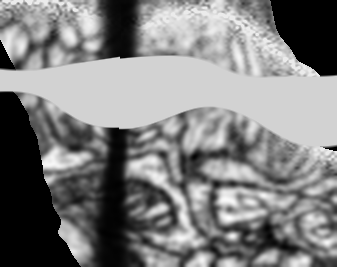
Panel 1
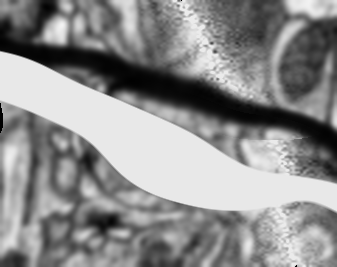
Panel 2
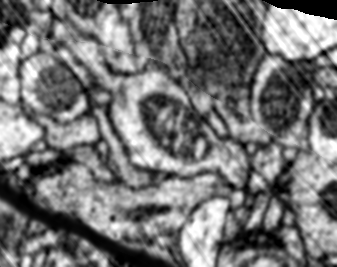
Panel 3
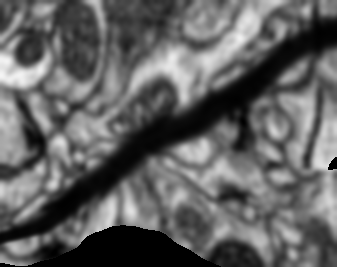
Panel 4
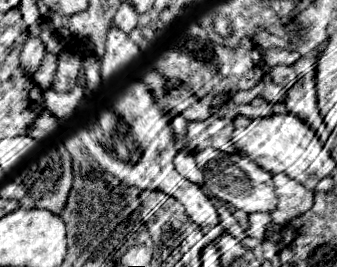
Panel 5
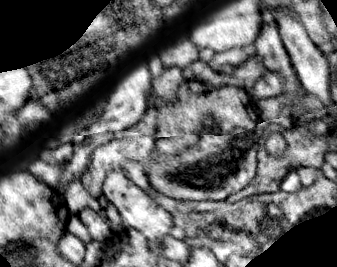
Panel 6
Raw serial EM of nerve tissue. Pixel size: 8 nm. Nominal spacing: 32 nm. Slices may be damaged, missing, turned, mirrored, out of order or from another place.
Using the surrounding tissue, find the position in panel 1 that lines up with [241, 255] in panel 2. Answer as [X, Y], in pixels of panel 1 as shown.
[321, 184]

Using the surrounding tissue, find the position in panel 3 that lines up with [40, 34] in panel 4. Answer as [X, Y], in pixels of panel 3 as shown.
[325, 99]

